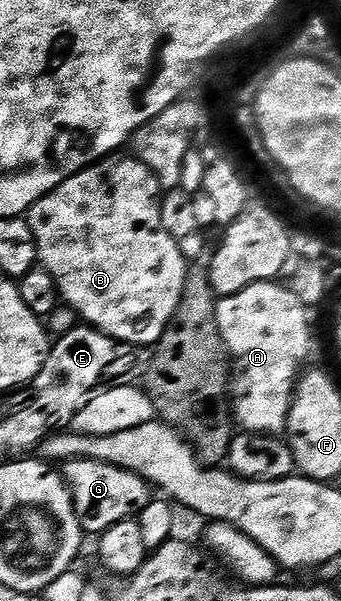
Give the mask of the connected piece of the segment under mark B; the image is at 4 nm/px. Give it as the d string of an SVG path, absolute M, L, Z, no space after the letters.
M116 153L99 160L41 197L25 218L33 229L38 262L53 277L62 302L75 310L84 324L120 343L144 349L159 342L183 296L189 261L161 225L161 188L140 159Z

